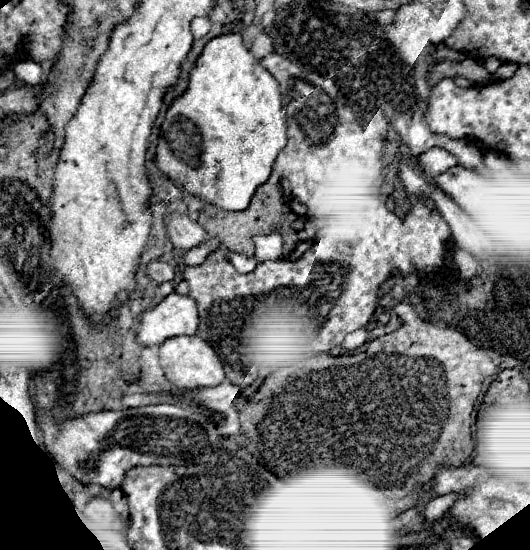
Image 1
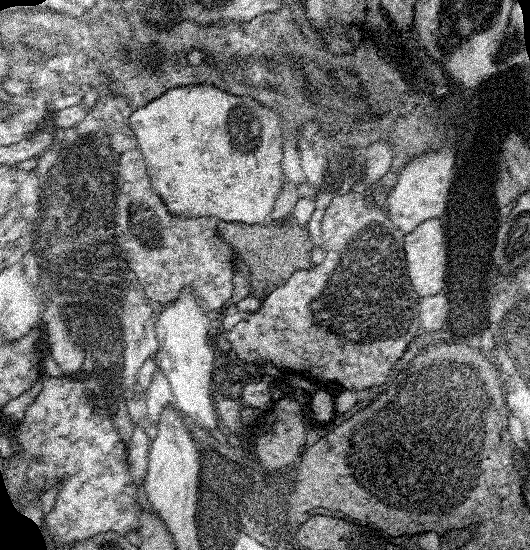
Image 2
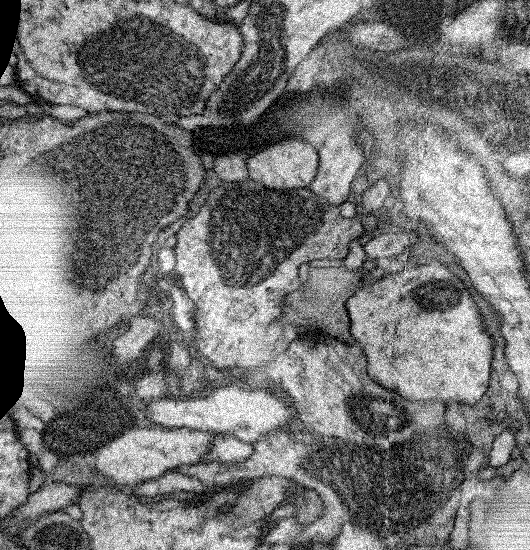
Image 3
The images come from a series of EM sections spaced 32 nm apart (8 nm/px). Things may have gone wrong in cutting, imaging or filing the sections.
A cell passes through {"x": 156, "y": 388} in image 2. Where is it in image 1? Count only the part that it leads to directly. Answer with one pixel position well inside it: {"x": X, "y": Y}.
{"x": 435, "y": 162}

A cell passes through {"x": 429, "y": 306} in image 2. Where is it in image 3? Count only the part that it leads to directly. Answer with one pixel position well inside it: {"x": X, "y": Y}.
{"x": 230, "y": 169}

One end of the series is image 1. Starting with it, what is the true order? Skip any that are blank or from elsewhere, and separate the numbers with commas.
1, 3, 2

